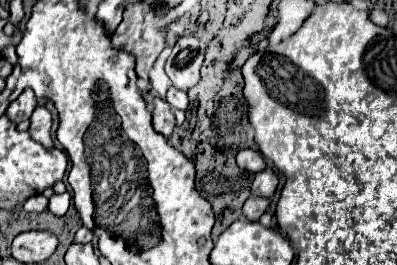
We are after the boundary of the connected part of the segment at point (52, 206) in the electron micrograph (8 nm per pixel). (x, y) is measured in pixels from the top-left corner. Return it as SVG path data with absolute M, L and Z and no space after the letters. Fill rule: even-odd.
M65 192L65 194L53 194L53 198L49 200L49 208L47 210L53 216L63 216L69 210L69 204L71 204L69 192Z

